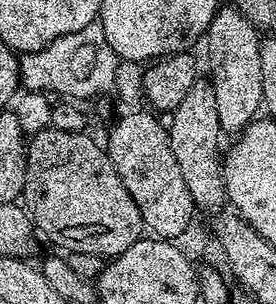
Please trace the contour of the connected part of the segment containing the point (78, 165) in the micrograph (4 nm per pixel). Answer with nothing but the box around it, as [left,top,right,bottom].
[20,128,143,258]

